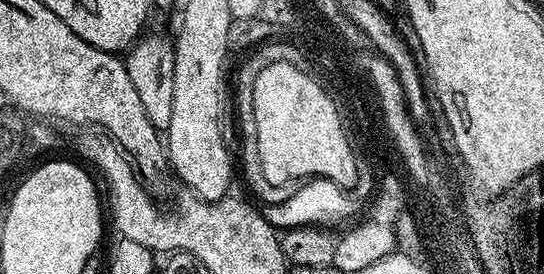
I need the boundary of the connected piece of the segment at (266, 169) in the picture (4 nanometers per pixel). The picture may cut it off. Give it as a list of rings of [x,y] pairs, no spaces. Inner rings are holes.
[[[287,63],[273,65],[256,77],[254,91],[254,123],[258,127],[258,155],[262,175],[270,184],[277,187],[287,186],[288,181],[299,182],[301,179],[324,177],[334,180],[342,186],[355,184],[352,179],[352,156],[349,149],[344,149],[342,126],[336,125],[336,113],[328,106],[326,94],[320,93],[312,80],[304,77],[302,71],[288,68]]]

